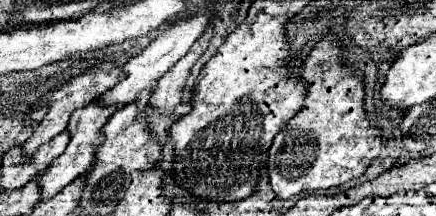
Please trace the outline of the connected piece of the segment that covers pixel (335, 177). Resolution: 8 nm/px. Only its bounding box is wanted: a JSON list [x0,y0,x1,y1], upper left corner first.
[269,36,381,200]

